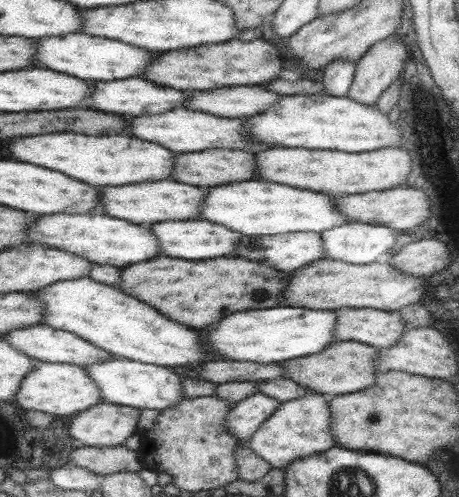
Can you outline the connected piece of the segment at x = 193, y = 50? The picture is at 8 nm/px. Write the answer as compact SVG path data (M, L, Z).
M237 38L209 46L195 46L188 49L175 49L165 54L155 54L141 76L157 86L169 86L185 92L205 91L227 86L264 85L279 77L283 62L277 50L263 40L244 42Z

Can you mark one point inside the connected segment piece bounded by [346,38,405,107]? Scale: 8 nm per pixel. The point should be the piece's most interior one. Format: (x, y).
(382, 63)

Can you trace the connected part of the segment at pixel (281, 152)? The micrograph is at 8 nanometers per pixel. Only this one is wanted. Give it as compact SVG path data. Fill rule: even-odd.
M276 146L255 153L255 178L285 186L315 190L332 196L363 194L395 187L411 170L411 160L399 148L381 148L366 153L351 154L336 150L307 150Z

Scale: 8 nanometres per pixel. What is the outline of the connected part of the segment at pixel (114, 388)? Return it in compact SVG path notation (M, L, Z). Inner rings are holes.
M115 358L91 364L86 367L86 370L91 379L101 388L103 401L107 403L135 409L151 408L151 410L160 411L185 399L183 388L181 388L181 378L177 376L176 370L163 366L134 362L133 359Z

